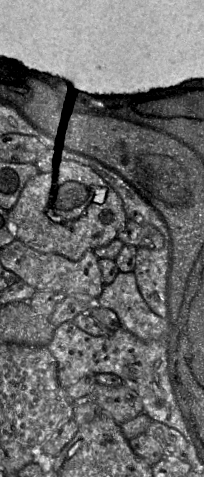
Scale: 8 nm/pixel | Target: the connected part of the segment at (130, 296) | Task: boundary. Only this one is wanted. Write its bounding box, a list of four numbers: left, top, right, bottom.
[95,272,169,342]

